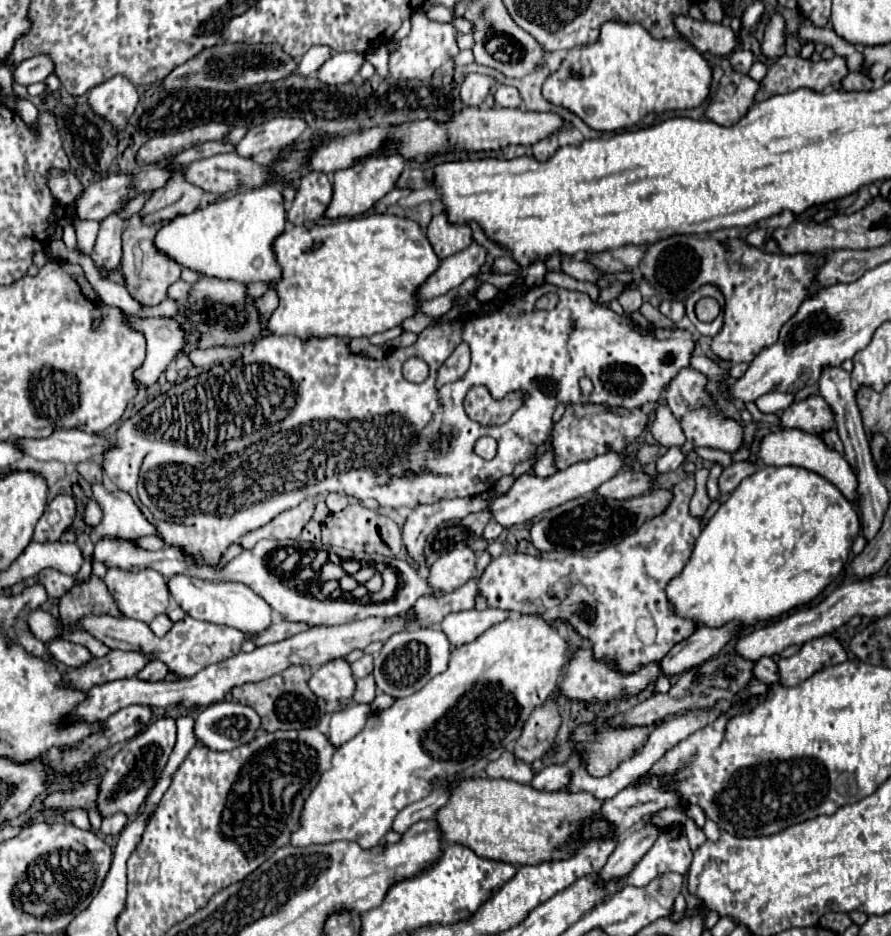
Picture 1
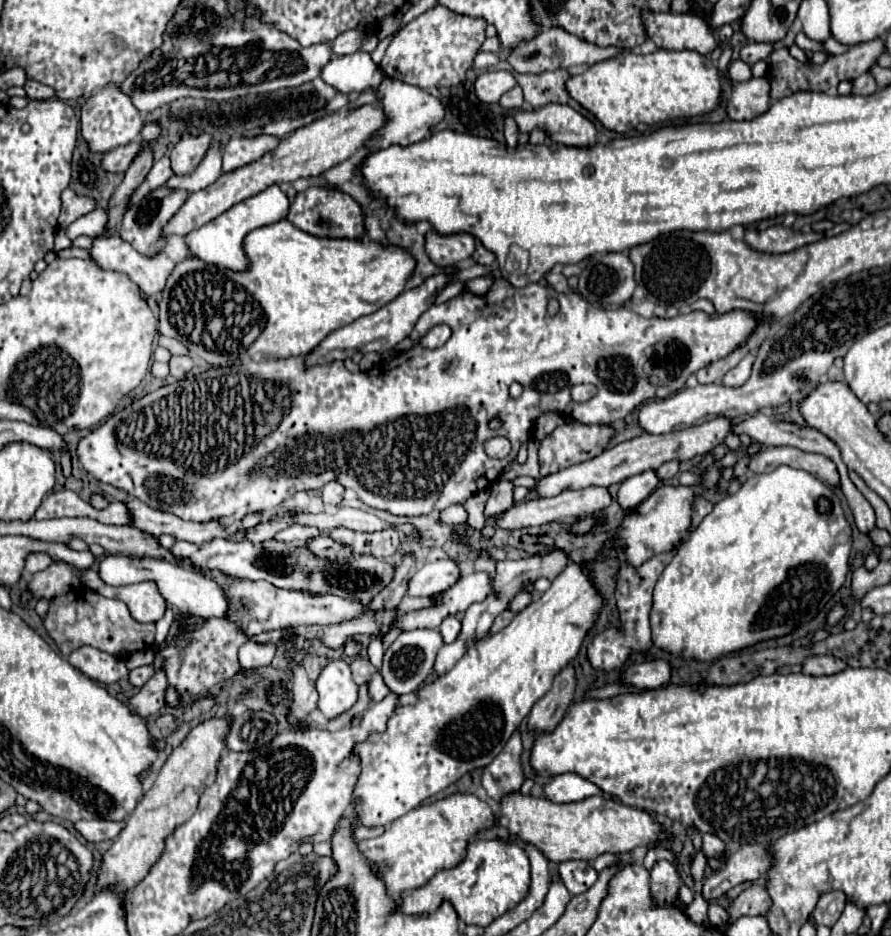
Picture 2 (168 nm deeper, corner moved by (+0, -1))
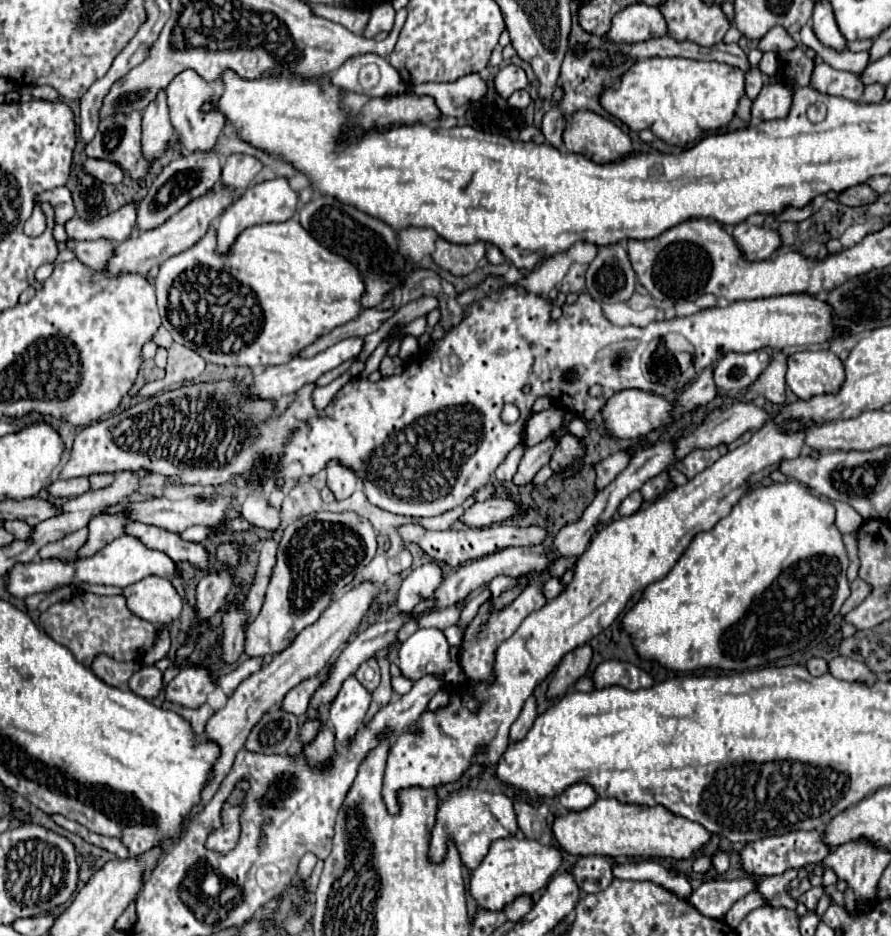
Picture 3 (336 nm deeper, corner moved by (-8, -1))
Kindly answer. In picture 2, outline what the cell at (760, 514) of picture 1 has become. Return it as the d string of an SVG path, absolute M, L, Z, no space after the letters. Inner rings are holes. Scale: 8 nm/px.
M781 465L771 473L753 475L749 479L745 479L741 483L741 489L735 495L727 495L719 503L715 503L713 511L687 537L687 541L677 551L675 559L661 573L661 577L659 577L657 585L655 585L653 609L651 609L653 643L659 649L665 649L669 653L677 653L681 657L693 657L693 659L699 659L699 661L713 661L713 659L723 657L727 653L733 653L733 651L739 651L743 647L755 645L757 641L767 641L767 639L791 633L799 623L803 623L807 619L813 619L831 601L831 597L841 589L841 585L847 579L847 571L849 571L851 543L853 543L853 531L851 531L849 521L845 519L841 499L819 477L815 477L815 475L811 475L811 473L803 471L803 469L793 469L793 467Z

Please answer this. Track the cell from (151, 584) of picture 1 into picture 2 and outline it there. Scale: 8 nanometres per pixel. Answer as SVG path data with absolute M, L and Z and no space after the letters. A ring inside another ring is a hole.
M95 569L85 571L80 578L83 585L87 585L89 589L97 591L103 597L111 597L111 599L121 599L129 611L131 617L139 623L155 623L163 617L167 603L163 599L163 595L159 593L157 585L153 583L137 583L137 585L125 585L125 587L111 587L105 585L99 577L99 573Z

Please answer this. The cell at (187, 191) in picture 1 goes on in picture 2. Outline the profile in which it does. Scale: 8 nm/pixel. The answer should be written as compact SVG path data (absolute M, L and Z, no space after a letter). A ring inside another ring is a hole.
M185 135L181 137L181 141L175 145L173 153L171 153L171 169L175 175L189 175L197 169L197 165L201 163L207 147L209 147L211 135L199 135L199 137L191 137Z

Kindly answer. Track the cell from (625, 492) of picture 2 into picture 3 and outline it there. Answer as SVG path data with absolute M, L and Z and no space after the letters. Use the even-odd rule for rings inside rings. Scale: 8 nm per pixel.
M635 491L635 493L631 493L631 495L621 503L621 507L619 507L619 515L621 515L621 517L633 515L637 509L641 509L641 505L643 505L641 493L639 493L639 491Z

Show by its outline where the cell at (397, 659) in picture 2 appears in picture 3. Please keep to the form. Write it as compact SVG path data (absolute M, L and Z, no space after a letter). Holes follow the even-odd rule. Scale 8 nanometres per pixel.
M419 629L399 647L399 667L405 677L417 681L425 675L441 677L445 687L457 687L465 675L449 655L449 643L441 629Z

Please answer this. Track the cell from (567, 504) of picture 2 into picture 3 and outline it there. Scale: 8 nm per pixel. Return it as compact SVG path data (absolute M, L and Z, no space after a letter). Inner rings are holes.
M487 499L487 501L475 501L465 513L459 517L459 523L467 527L489 527L491 523L515 517L517 505L511 499Z

